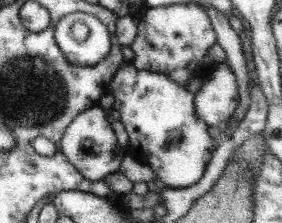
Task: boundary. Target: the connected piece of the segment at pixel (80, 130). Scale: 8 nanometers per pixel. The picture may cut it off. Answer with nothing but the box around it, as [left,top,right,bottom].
[59,106,128,182]

